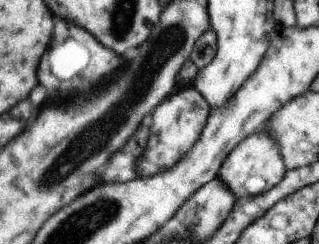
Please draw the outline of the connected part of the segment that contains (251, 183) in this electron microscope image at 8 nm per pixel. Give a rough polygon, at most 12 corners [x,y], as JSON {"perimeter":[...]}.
{"perimeter":[[266,128],[237,144],[217,177],[236,199],[274,188],[287,173]]}

